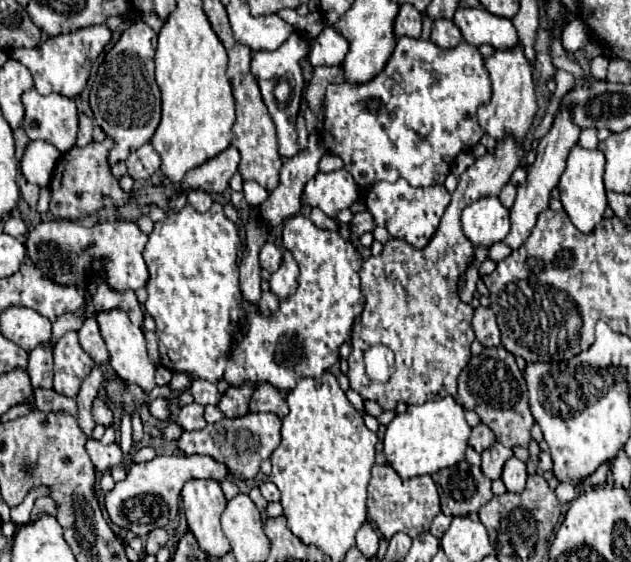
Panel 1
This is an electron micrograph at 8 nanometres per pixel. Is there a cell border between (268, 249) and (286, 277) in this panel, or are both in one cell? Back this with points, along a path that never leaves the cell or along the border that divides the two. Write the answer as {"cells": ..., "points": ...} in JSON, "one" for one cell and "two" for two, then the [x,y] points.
{"cells":"two","points":[[270,275],[273,275],[281,267],[283,259],[283,249]]}

